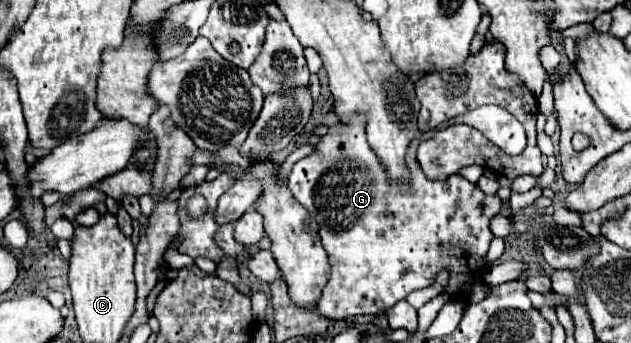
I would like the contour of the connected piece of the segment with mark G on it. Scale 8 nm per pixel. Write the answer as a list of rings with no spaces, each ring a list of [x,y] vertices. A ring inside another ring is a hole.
[[[353,114],[347,122],[339,120],[315,144],[315,150],[309,156],[301,158],[289,174],[289,188],[293,196],[309,210],[315,220],[321,220],[321,240],[331,264],[329,282],[317,300],[319,312],[331,320],[385,312],[399,300],[405,300],[413,290],[435,284],[441,270],[449,270],[449,284],[443,292],[449,294],[451,300],[467,304],[471,288],[475,284],[485,284],[483,274],[487,270],[487,264],[483,258],[487,256],[489,244],[493,240],[489,220],[501,210],[501,198],[497,194],[481,192],[477,184],[471,184],[459,174],[453,174],[445,180],[429,180],[423,174],[415,158],[415,150],[419,142],[431,138],[437,130],[425,132],[419,138],[411,140],[405,154],[409,170],[405,178],[407,188],[401,188],[389,178],[381,160],[367,144],[365,124],[367,120],[363,114]]]

